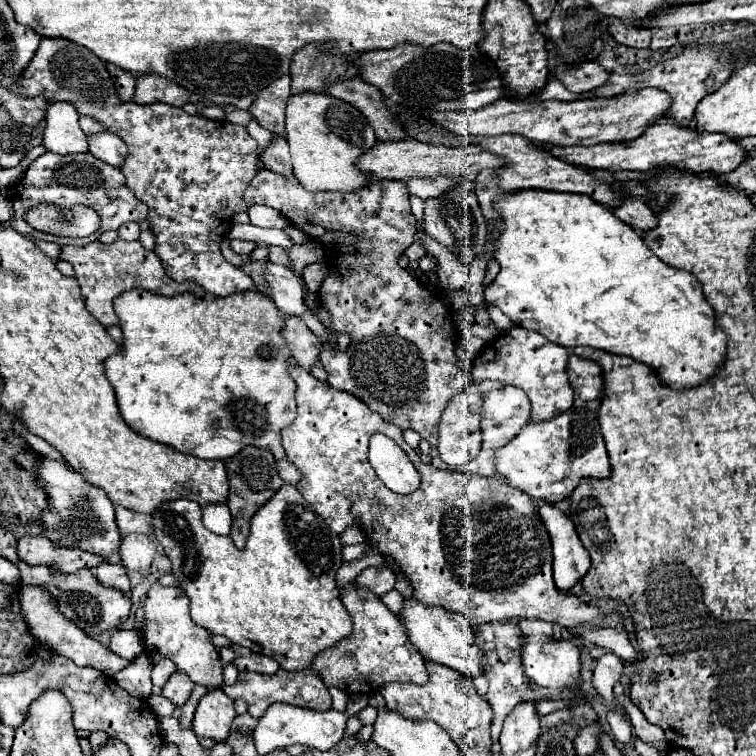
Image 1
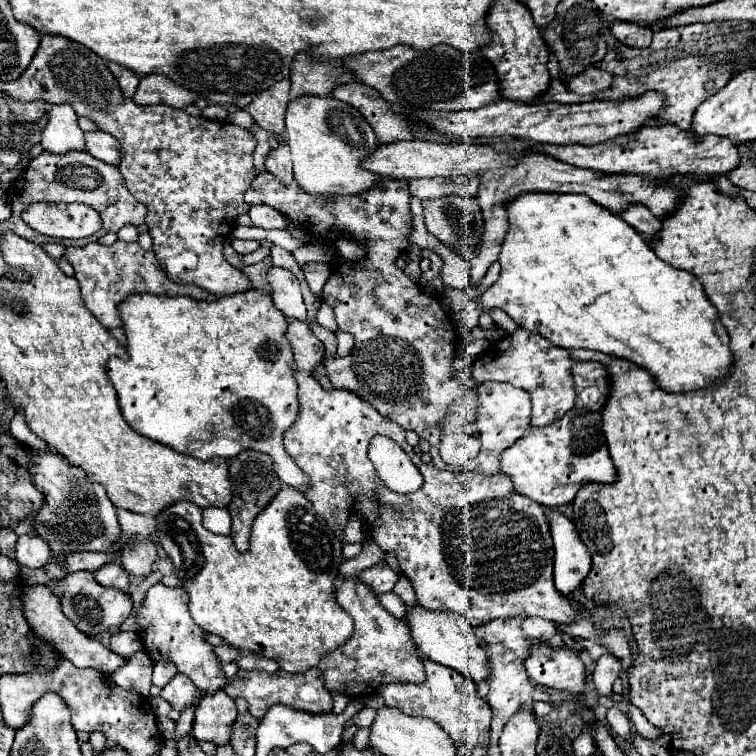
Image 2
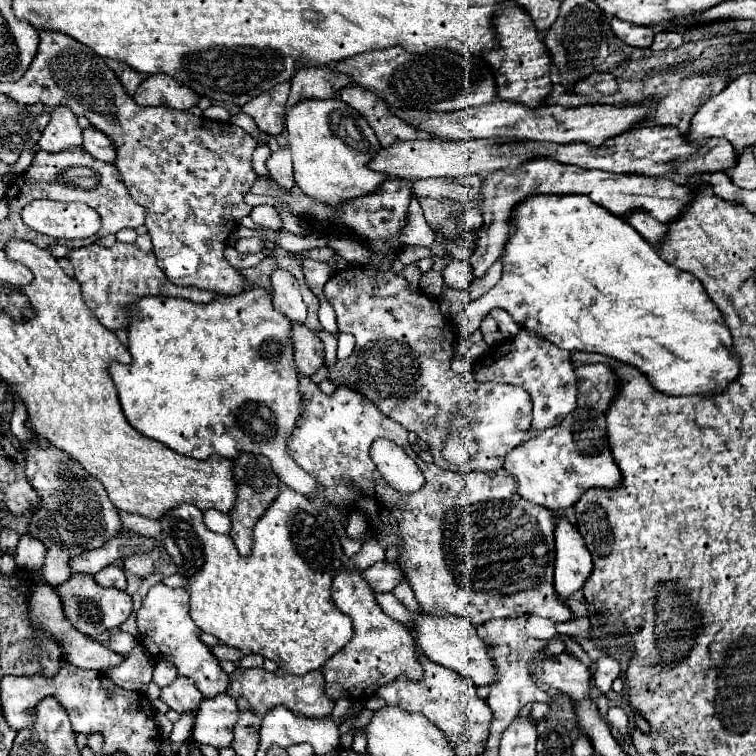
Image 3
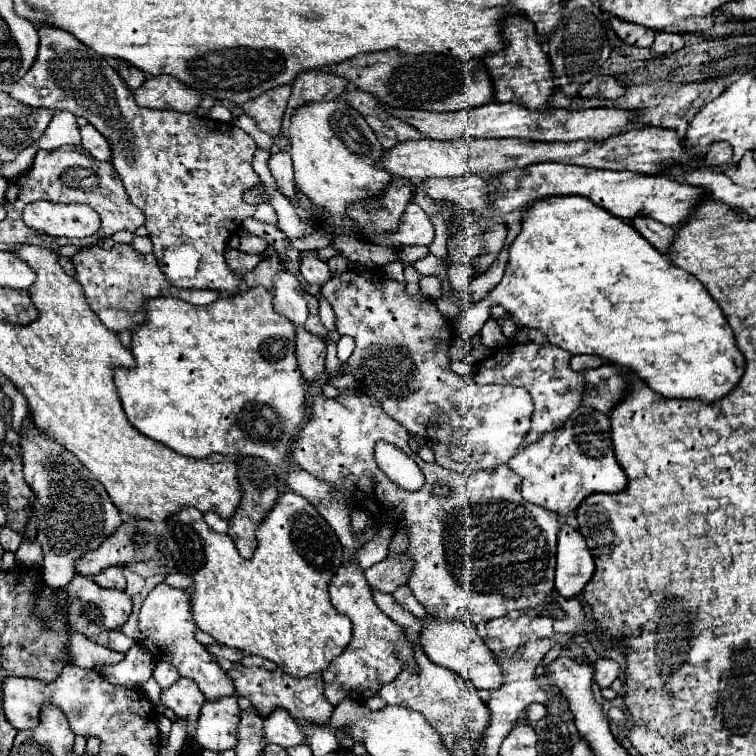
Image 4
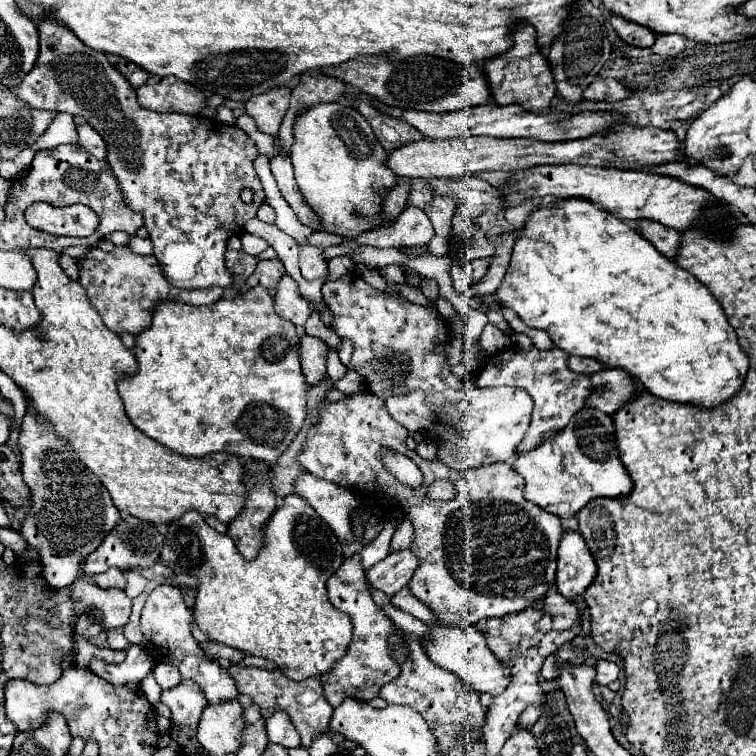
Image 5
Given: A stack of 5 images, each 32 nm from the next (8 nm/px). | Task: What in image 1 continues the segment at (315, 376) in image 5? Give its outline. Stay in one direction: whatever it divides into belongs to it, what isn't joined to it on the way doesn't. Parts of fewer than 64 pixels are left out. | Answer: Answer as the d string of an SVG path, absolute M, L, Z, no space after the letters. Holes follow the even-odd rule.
M294 316L284 318L282 336L290 344L292 356L300 368L310 370L320 360L322 342L318 340L318 336L314 336L312 330L308 330L302 318L294 318Z

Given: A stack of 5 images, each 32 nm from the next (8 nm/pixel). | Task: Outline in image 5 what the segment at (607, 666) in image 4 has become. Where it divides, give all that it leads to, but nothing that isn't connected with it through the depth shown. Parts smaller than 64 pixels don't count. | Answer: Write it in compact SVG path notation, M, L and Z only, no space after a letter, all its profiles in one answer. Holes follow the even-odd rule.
M598 660L596 664L596 682L598 684L604 684L608 686L612 680L616 680L620 674L618 666L614 662L608 662L608 660Z

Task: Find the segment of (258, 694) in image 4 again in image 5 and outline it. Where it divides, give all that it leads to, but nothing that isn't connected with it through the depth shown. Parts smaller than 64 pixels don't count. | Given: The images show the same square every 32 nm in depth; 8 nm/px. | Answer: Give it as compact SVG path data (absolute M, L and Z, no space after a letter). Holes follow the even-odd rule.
M232 664L228 668L228 672L236 680L238 692L252 696L254 704L258 704L262 708L262 716L266 720L278 710L282 710L290 716L292 724L296 726L296 730L302 736L304 748L310 748L314 736L328 732L328 728L330 728L328 724L330 724L334 708L322 696L322 682L318 676L304 680L304 682L292 682L292 680L286 680L286 676L278 668L276 670L262 670L262 668L248 668L242 664Z

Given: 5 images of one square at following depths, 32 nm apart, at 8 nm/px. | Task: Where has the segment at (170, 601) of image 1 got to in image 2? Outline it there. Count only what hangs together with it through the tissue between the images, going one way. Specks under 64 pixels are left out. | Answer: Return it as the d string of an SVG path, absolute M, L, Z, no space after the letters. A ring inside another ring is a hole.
M154 584L140 610L138 610L138 626L142 644L150 654L160 656L160 660L170 660L176 664L180 674L186 674L202 692L214 694L224 690L228 684L220 660L214 656L214 648L204 640L202 628L198 628L188 614L188 592L182 588L168 588L164 584Z

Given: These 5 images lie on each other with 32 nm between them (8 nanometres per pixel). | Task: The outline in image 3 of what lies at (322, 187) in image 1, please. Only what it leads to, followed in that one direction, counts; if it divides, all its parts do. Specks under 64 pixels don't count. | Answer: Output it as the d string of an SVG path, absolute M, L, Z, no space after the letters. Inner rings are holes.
M306 100L288 112L288 146L294 162L294 180L298 188L332 208L342 202L376 192L388 176L372 170L368 164L380 152L374 130L368 122L346 102L334 100Z

